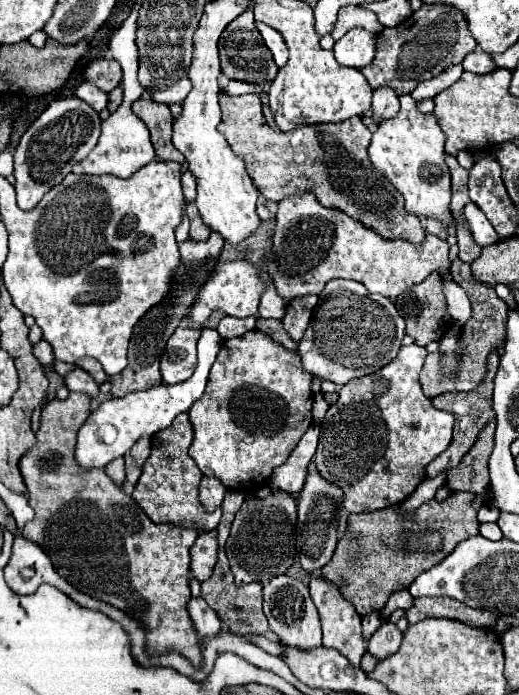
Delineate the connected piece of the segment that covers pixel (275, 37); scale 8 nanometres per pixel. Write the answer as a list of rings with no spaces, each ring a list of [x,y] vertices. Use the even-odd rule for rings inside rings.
[[[256,23],[256,27],[258,27],[258,31],[262,33],[262,37],[264,37],[268,49],[270,49],[274,61],[276,61],[276,65],[278,65],[278,67],[284,67],[286,61],[288,61],[288,49],[286,49],[286,45],[284,45],[282,35],[280,35],[276,29],[272,29],[270,25],[264,25],[264,23]]]

